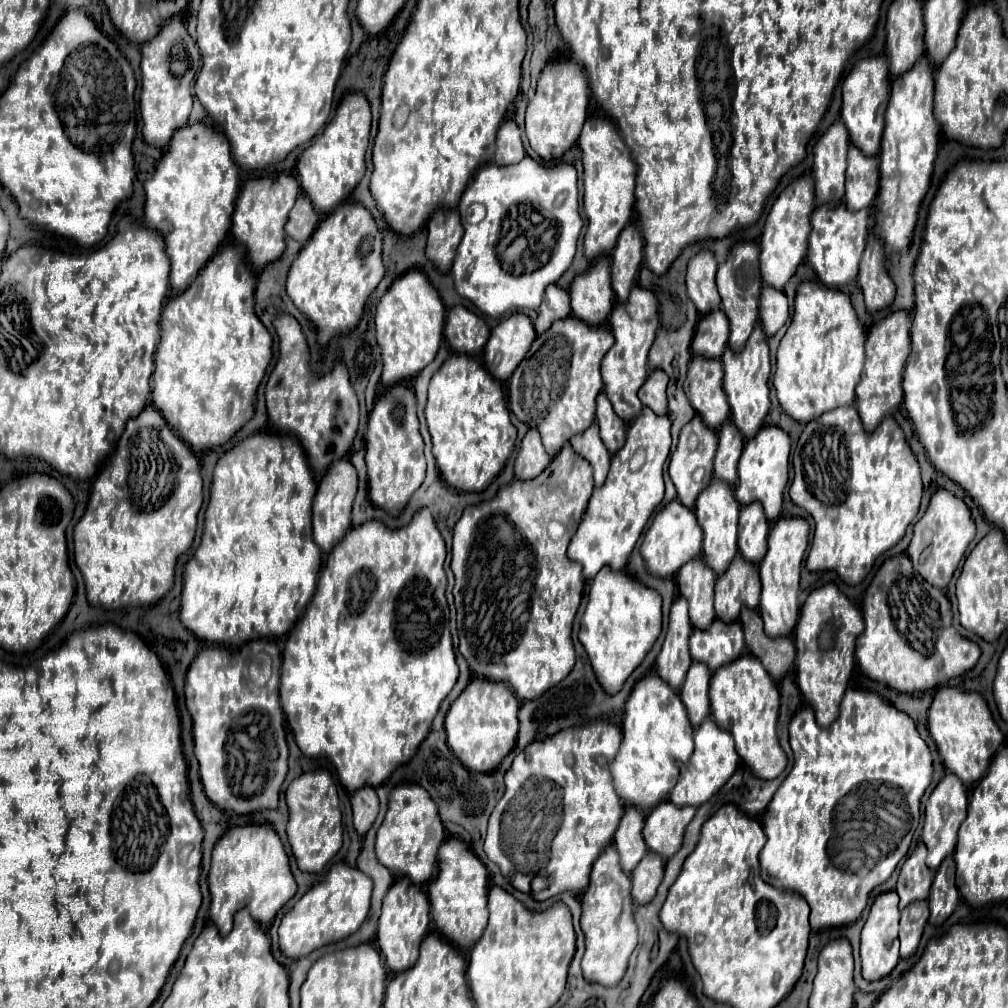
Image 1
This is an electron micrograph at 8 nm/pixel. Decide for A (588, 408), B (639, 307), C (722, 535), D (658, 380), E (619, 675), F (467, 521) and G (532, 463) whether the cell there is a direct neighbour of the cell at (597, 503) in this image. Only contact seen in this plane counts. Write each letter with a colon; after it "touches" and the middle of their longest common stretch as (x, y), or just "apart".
A: apart
B: touches (636, 415)
C: apart
D: touches (653, 410)
E: touches (610, 567)
F: touches (574, 534)
G: apart

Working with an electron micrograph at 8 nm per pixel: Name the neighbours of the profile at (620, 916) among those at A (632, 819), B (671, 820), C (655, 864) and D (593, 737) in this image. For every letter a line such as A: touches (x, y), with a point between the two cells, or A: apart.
A: touches (618, 859)
B: apart
C: touches (630, 889)
D: touches (592, 866)

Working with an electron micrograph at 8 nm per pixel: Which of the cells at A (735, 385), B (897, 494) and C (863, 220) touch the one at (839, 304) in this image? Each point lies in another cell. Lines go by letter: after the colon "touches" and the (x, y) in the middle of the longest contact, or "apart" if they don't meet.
A: touches (772, 370)
B: touches (829, 410)
C: touches (828, 286)

